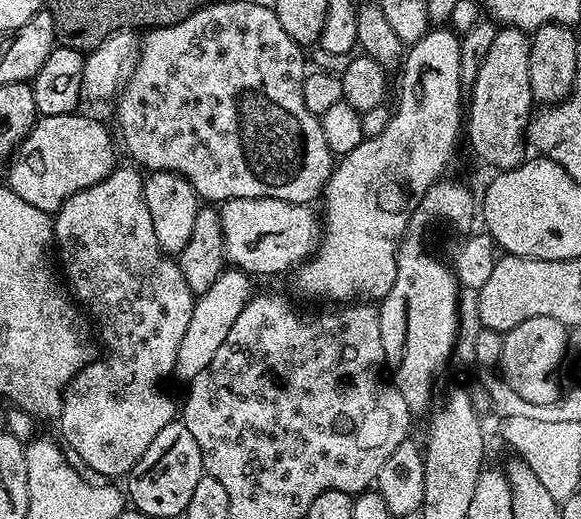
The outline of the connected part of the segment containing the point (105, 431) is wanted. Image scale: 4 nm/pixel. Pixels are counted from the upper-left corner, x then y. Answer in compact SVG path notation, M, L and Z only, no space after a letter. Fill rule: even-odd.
M122 168L112 170L111 175L105 180L101 180L81 192L69 196L69 200L63 202L63 207L57 211L53 218L55 228L54 245L57 247L58 261L59 258L63 261L64 271L62 270L62 273L65 275L65 278L65 273L67 273L68 279L66 278L66 281L69 283L69 286L69 281L71 281L72 287L70 286L70 289L73 291L74 297L86 307L89 314L89 309L91 309L92 315L90 314L90 317L93 319L93 322L93 317L95 317L96 323L94 322L94 325L97 327L98 341L101 343L102 349L103 346L107 349L107 358L103 358L103 356L96 357L95 361L90 362L84 370L77 372L75 379L63 391L63 403L61 404L61 412L57 419L57 425L59 425L60 432L63 433L64 439L62 438L62 441L66 443L69 450L69 445L71 445L72 451L70 450L70 453L76 459L79 457L92 470L92 472L90 471L92 475L104 474L107 477L104 479L107 480L119 480L130 474L137 464L137 460L141 460L141 456L145 456L145 448L149 448L149 444L153 444L157 432L161 432L161 428L165 428L165 424L176 421L177 402L175 406L174 400L159 385L167 377L170 379L175 373L177 348L181 348L181 340L185 336L185 328L189 328L189 320L193 316L196 299L196 295L192 294L189 284L185 284L185 276L181 276L181 268L178 261L172 255L165 254L161 248L161 244L157 244L157 232L153 232L153 219L149 217L149 208L145 208L145 200L143 199L144 175L138 169L135 170L122 170Z

